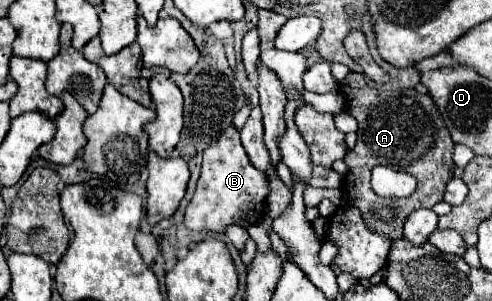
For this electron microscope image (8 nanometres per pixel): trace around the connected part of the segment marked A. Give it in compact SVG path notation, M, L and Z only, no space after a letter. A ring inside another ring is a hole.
M351 72L339 84L339 88L347 100L347 110L355 116L355 120L359 124L357 146L353 150L349 150L347 156L343 158L349 168L349 172L343 178L343 192L347 194L349 202L361 210L361 216L367 218L367 222L369 222L367 228L371 232L379 232L379 234L389 236L391 240L397 240L403 236L405 218L413 210L433 208L437 202L443 200L445 182L451 178L451 166L453 166L451 156L453 156L455 144L453 144L449 130L447 130L447 126L445 126L433 98L429 94L419 94L417 90L393 90L393 92L377 90L377 88L367 86L365 76L357 74L357 72ZM421 118L423 118L423 122L421 122ZM377 164L413 174L417 178L417 190L411 196L403 199L390 200L377 196L367 182L359 180L359 178L369 176L371 168ZM361 172L365 172L365 174L361 176ZM373 204L395 208L397 218L389 224L375 224L375 218L371 216Z

